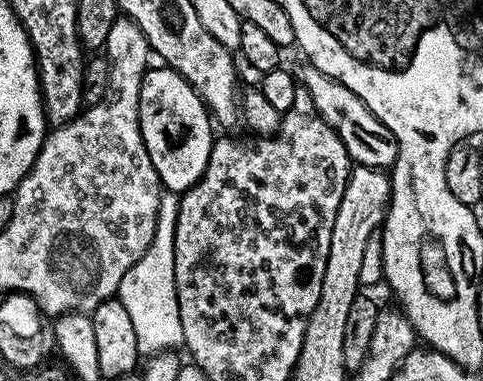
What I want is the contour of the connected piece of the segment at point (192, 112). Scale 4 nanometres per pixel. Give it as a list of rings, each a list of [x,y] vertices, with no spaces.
[[[161,65],[158,68],[157,83],[142,83],[139,93],[143,145],[147,145],[151,165],[155,165],[155,173],[159,173],[162,188],[166,192],[183,193],[187,188],[194,187],[205,172],[215,142],[214,124],[197,90],[172,67]]]

